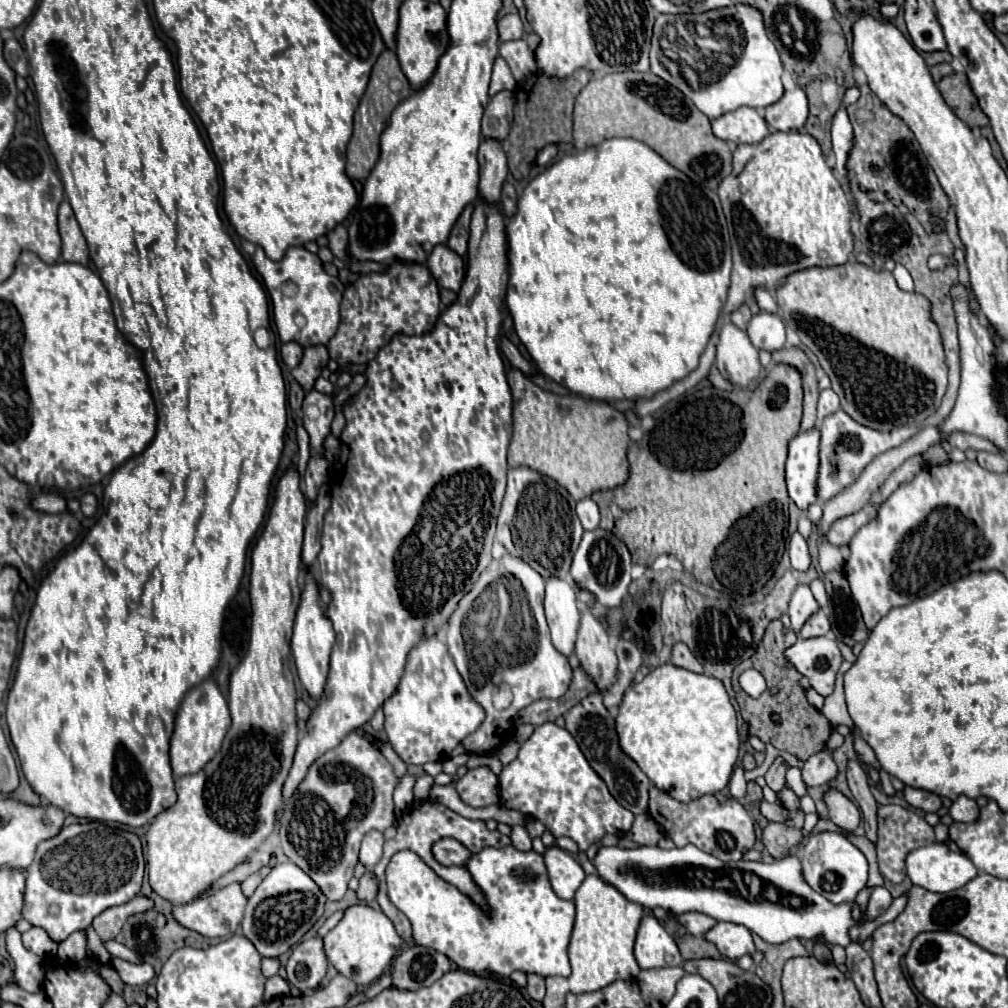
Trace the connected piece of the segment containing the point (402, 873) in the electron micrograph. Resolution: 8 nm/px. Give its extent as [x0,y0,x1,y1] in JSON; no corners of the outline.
[386,846,574,978]

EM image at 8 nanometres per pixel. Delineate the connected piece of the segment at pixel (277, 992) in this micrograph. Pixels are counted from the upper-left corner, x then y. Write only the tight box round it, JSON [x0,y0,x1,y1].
[264,976,288,1004]

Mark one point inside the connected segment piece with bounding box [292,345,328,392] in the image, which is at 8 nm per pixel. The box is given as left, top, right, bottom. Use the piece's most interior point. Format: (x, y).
(315, 358)

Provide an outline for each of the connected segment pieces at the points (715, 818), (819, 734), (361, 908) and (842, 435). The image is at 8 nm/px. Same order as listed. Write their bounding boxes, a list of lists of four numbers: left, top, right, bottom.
[[650,786,754,862],[732,630,832,760],[324,904,402,986],[816,408,918,502]]

